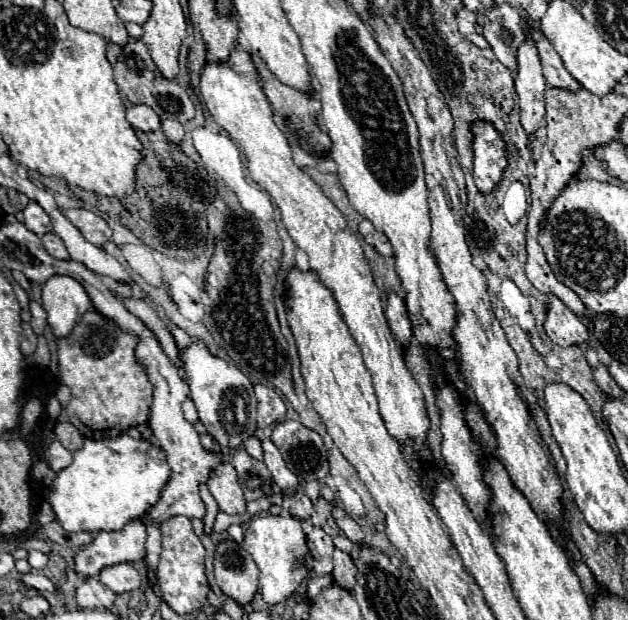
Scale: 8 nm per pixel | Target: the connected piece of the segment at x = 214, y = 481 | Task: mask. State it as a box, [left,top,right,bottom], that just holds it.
[208,462,246,514]

